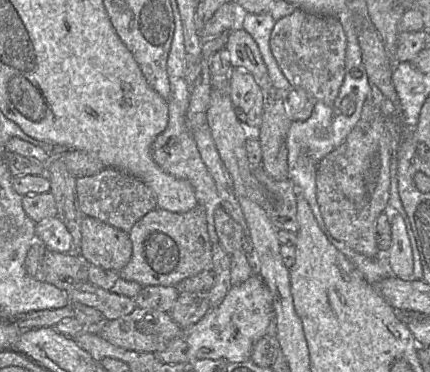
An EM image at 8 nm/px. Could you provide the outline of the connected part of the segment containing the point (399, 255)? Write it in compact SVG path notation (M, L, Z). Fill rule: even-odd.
M394 215L391 220L391 246L387 252L391 273L402 280L412 281L413 257L406 226L400 215Z

